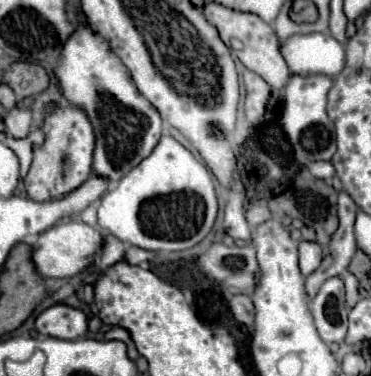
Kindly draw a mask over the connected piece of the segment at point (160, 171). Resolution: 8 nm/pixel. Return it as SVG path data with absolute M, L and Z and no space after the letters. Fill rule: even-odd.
M165 134L139 166L103 194L99 226L121 242L145 250L187 250L199 244L217 216L217 196L209 170L175 138Z

